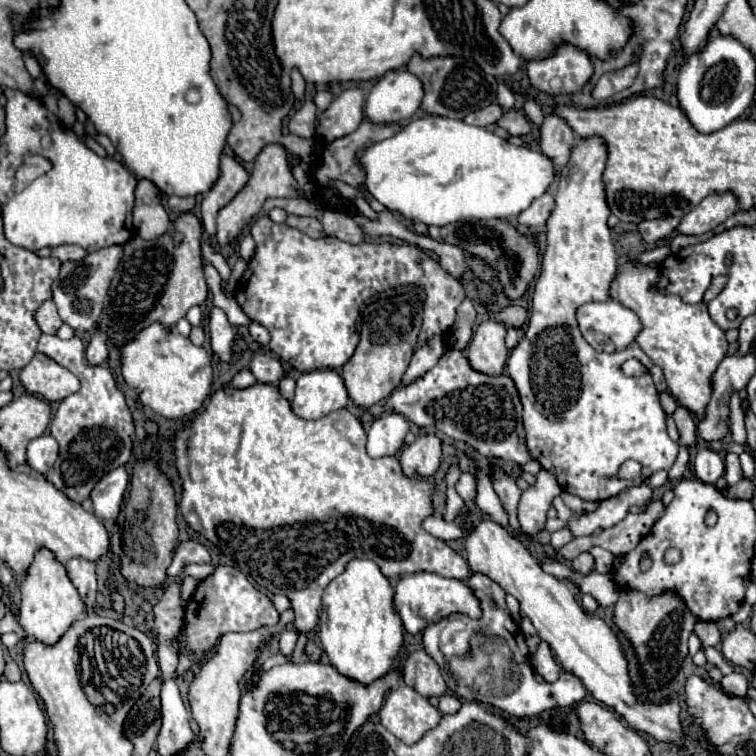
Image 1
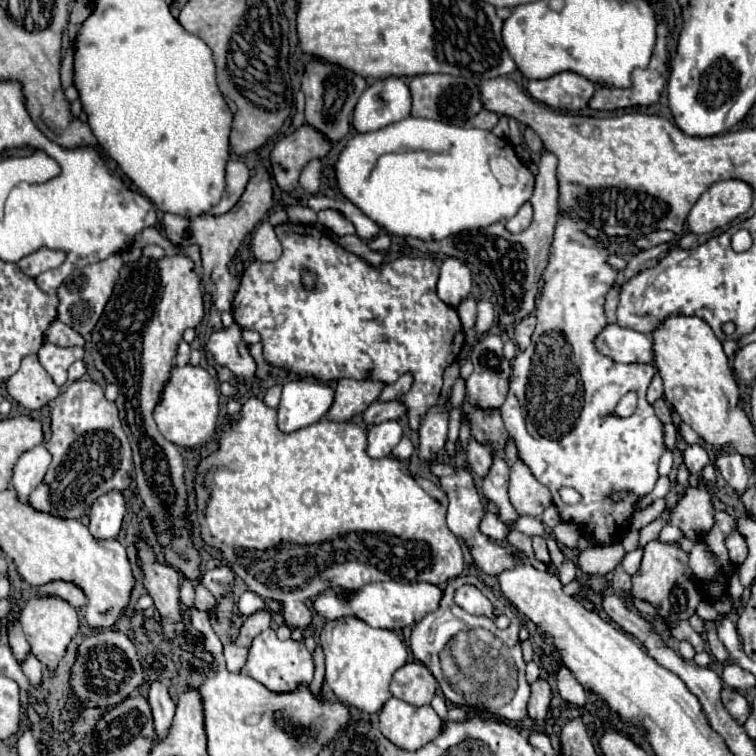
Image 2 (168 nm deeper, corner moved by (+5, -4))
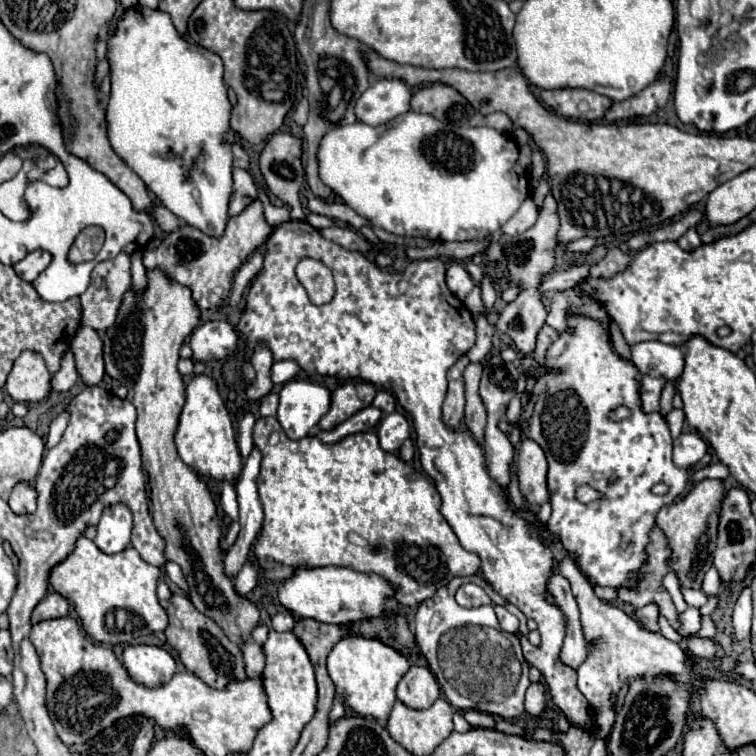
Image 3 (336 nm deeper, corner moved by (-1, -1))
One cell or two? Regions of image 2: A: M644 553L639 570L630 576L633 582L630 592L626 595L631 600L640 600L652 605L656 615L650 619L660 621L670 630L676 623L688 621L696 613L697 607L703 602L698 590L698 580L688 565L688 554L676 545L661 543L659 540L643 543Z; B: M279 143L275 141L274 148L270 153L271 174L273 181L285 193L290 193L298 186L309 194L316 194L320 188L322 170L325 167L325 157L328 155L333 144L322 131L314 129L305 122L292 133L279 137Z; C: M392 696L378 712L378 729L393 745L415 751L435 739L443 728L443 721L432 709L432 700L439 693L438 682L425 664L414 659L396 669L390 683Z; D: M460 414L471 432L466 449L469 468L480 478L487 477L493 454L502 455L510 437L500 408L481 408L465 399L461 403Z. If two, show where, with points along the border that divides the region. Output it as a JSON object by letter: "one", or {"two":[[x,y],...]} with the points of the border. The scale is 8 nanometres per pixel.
{"A":"one","B":{"two":[[324,159],[315,158],[302,169],[297,181],[299,185]]},"C":{"two":[[391,696],[401,698],[414,706],[431,704]]},"D":{"two":[[471,438],[485,445],[492,454]]}}

